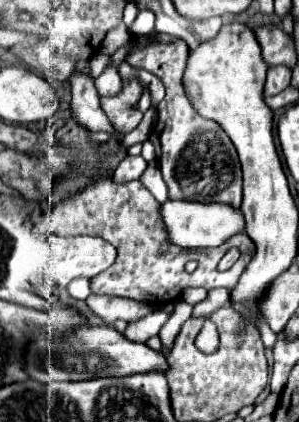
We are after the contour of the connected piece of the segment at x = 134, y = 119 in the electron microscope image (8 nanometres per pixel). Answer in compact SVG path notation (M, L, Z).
M139 79L123 81L123 89L113 97L101 97L101 107L118 131L129 133L141 123L143 113L135 111L135 103L143 95Z

